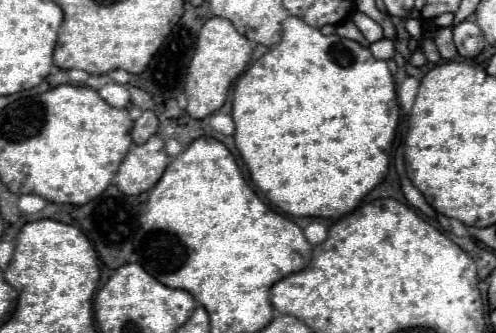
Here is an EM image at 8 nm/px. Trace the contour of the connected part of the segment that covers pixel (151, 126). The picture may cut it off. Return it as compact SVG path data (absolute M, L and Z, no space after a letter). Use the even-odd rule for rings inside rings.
M145 110L143 116L139 120L135 120L135 126L133 126L133 132L131 132L133 142L135 144L147 142L153 134L157 134L157 126L159 126L157 116L151 110Z

